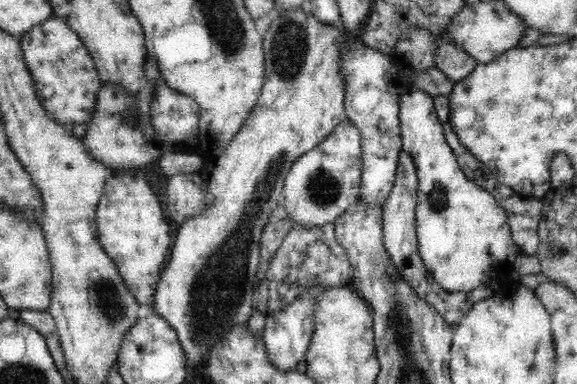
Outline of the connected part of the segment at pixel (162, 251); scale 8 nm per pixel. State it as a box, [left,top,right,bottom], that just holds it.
[95,169,170,306]

